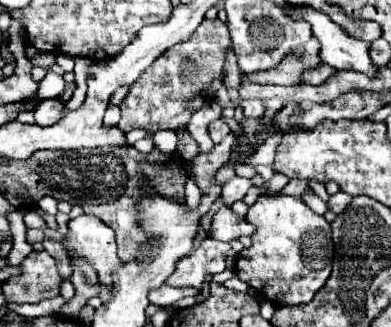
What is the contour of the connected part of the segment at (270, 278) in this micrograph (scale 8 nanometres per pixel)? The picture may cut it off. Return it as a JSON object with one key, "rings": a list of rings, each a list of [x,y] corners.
{"rings":[[[276,195],[276,197],[260,197],[256,205],[250,207],[246,219],[256,225],[256,233],[252,235],[252,247],[242,249],[236,259],[236,275],[246,281],[256,293],[260,293],[264,299],[276,303],[276,305],[300,305],[308,303],[316,291],[324,287],[324,283],[330,277],[332,271],[332,231],[330,223],[322,217],[310,211],[308,205],[304,205],[296,197],[288,195]]]}

